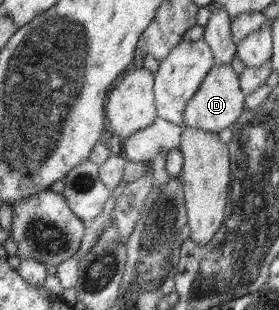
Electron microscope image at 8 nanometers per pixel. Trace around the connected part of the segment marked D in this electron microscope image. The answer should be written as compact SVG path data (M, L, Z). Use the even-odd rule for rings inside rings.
M214 64L204 77L194 97L188 101L183 115L186 126L203 129L205 132L218 134L231 125L242 115L245 107L245 93L239 84L239 75L228 64Z

